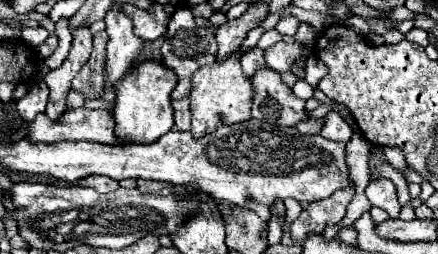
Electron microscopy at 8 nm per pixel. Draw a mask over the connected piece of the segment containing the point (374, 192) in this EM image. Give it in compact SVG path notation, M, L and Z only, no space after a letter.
M375 180L365 188L365 194L369 202L381 210L385 210L391 218L399 218L399 202L397 202L397 190L391 180Z

